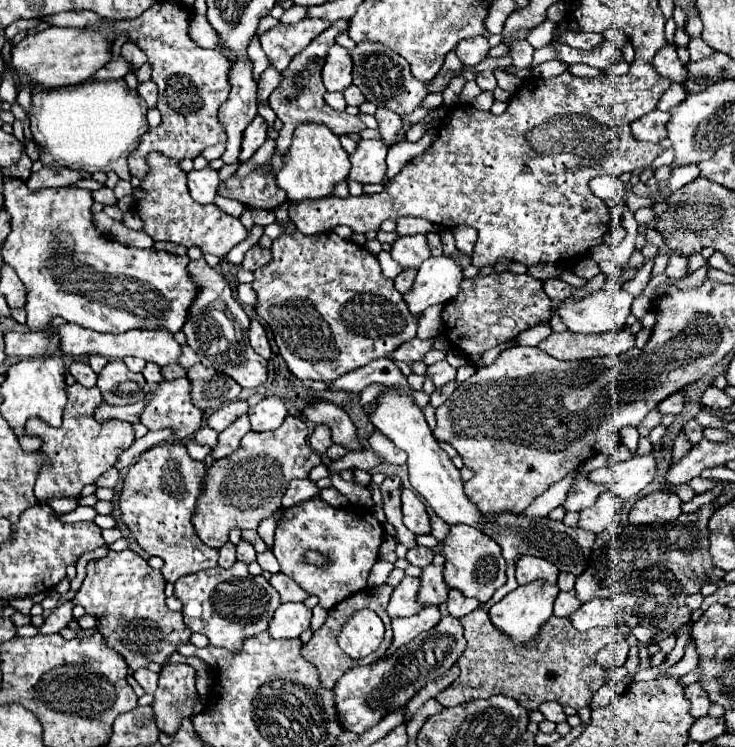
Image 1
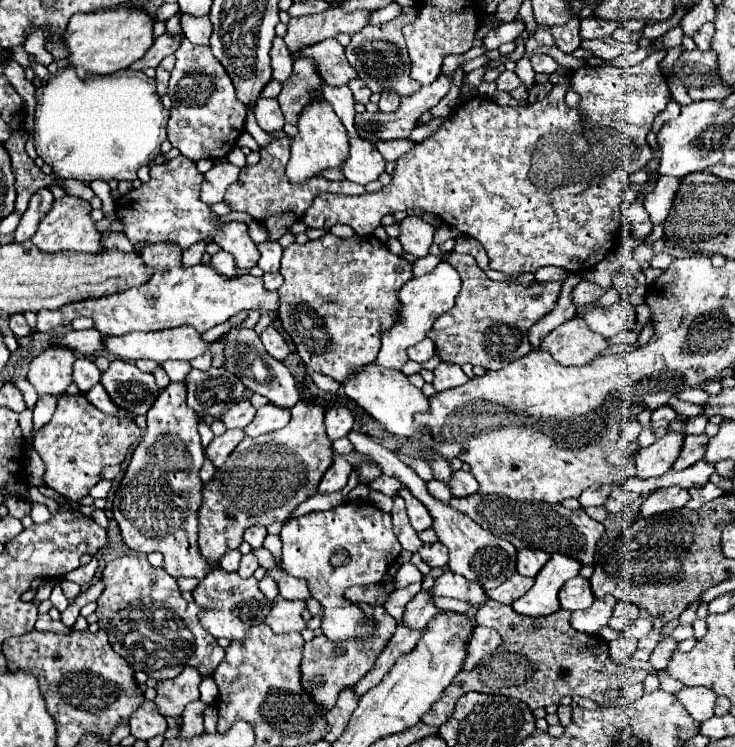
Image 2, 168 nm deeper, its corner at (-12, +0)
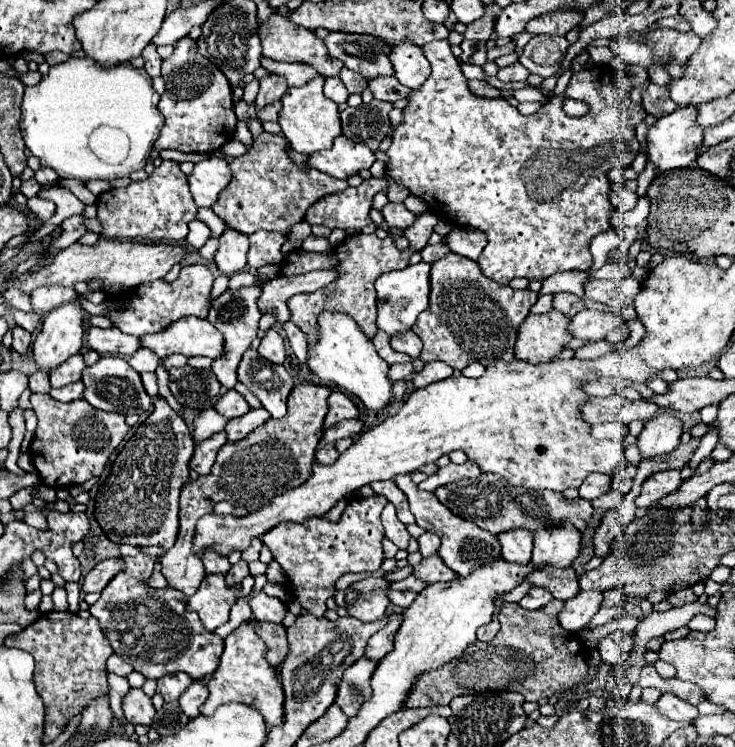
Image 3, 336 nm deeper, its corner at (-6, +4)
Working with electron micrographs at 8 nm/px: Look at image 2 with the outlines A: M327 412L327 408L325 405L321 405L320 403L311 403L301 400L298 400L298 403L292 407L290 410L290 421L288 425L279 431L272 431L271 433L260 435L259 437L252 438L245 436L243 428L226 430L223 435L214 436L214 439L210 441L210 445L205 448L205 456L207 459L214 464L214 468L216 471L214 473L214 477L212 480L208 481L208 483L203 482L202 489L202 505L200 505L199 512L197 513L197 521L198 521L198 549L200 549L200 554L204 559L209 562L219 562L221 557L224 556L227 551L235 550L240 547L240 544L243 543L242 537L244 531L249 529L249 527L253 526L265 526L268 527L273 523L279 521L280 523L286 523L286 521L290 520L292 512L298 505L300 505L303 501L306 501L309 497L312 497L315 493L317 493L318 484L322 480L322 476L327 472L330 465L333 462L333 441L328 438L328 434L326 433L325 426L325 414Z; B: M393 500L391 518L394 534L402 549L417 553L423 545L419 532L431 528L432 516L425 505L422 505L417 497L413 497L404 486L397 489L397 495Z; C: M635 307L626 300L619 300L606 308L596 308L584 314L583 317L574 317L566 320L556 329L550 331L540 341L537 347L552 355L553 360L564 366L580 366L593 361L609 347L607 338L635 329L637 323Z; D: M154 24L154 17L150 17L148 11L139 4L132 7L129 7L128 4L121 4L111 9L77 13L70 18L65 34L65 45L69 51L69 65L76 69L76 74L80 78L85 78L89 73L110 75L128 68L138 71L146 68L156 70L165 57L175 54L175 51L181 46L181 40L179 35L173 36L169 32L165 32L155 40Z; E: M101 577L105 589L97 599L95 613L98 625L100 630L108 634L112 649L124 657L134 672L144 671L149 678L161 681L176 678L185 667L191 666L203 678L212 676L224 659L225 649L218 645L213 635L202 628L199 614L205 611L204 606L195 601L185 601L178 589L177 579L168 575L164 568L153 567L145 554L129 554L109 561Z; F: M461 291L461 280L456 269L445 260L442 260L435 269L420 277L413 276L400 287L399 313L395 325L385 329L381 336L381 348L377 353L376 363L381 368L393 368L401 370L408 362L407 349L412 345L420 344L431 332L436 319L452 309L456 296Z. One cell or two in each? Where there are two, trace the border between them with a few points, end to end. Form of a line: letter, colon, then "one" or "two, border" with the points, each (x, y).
A: two, border (244, 435), (230, 452), (218, 469)
B: two, border (397, 493), (405, 504), (405, 512), (409, 524), (418, 532)
C: two, border (583, 317), (584, 322), (589, 328), (606, 338)
D: two, border (154, 39), (145, 53), (131, 67)
E: one
F: one

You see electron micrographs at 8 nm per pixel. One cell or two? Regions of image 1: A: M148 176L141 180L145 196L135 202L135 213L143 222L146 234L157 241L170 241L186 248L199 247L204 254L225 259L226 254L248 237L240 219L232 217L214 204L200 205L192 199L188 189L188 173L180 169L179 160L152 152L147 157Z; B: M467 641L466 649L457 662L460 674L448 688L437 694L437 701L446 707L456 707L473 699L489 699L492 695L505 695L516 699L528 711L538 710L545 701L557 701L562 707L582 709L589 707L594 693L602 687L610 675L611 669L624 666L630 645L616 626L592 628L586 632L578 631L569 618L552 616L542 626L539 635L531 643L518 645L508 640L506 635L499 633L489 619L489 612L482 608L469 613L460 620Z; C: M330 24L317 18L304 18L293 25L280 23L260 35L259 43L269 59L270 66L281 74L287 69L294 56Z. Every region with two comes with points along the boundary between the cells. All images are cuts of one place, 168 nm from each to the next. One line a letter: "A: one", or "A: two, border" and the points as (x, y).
A: one
B: two, border (624, 640), (621, 639), (608, 643), (595, 653), (594, 661), (609, 669)
C: one

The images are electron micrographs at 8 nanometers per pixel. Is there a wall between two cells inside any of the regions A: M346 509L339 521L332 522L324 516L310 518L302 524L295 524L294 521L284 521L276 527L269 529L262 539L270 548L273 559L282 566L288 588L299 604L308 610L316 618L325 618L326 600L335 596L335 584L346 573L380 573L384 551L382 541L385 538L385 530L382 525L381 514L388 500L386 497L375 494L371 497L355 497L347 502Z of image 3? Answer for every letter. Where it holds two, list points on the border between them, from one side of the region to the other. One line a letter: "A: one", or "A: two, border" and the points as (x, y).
A: one

